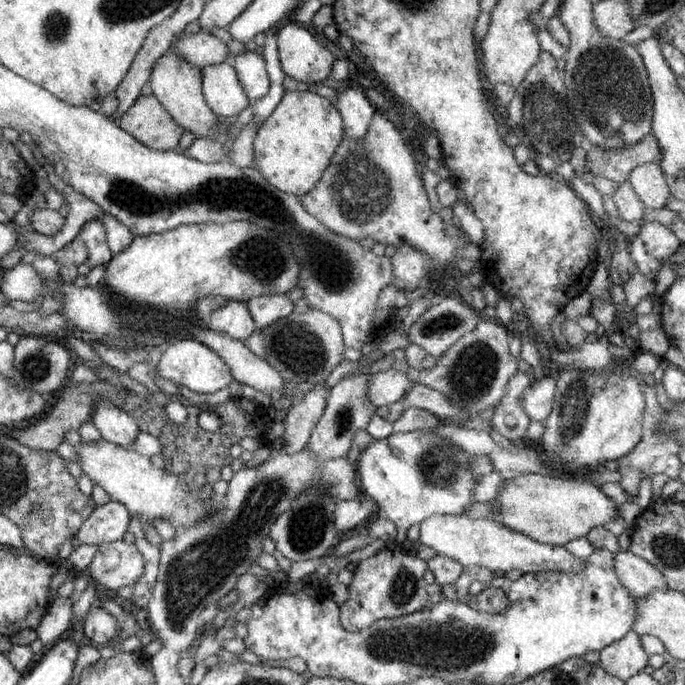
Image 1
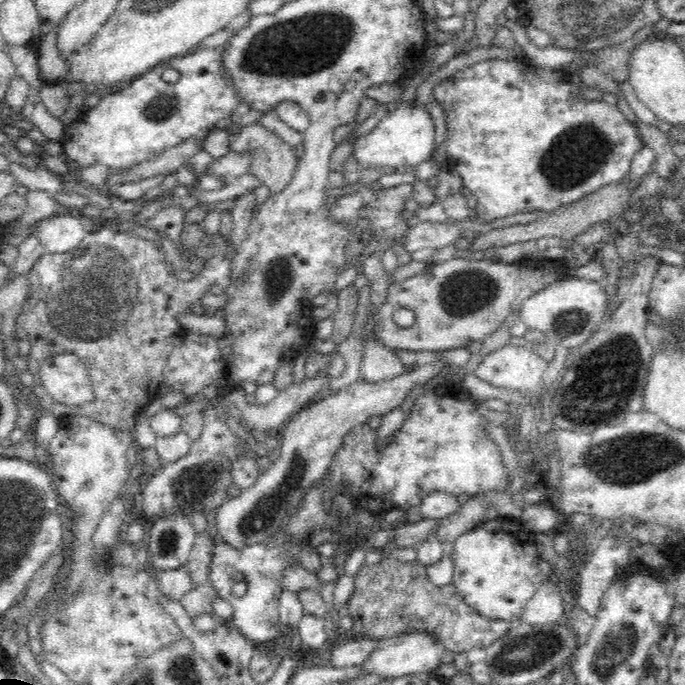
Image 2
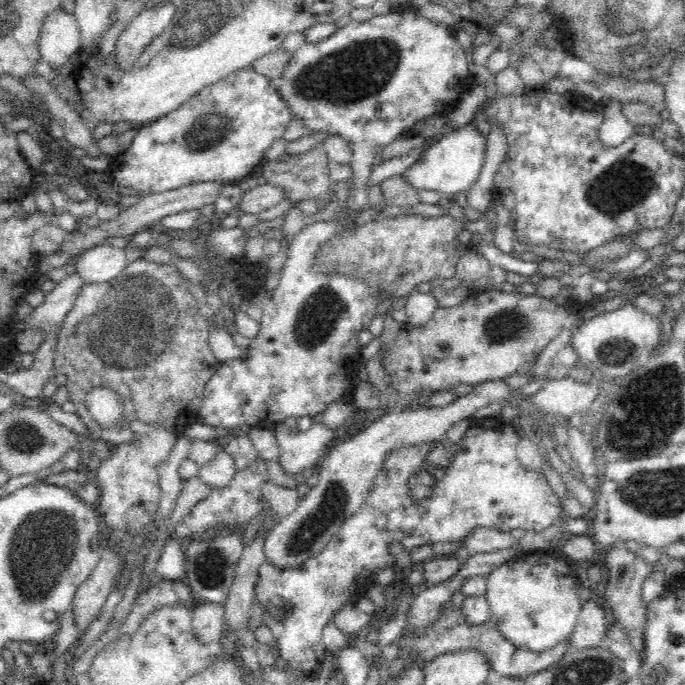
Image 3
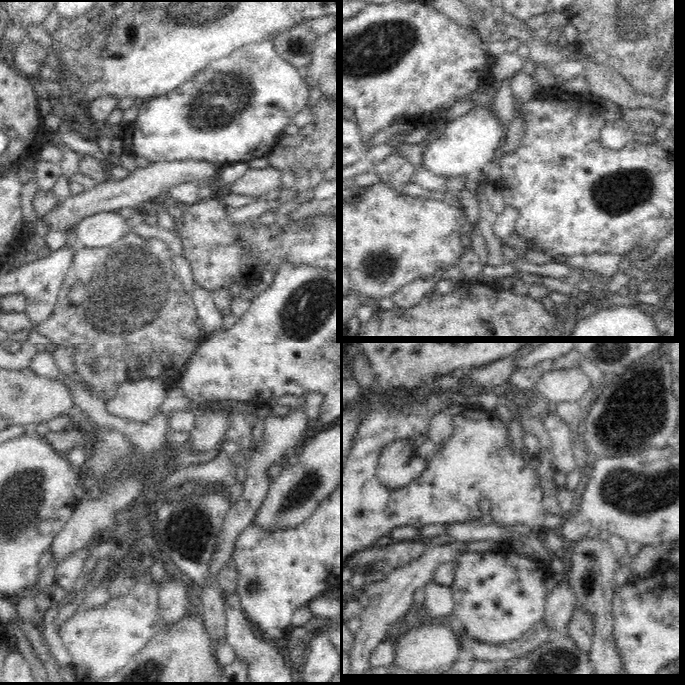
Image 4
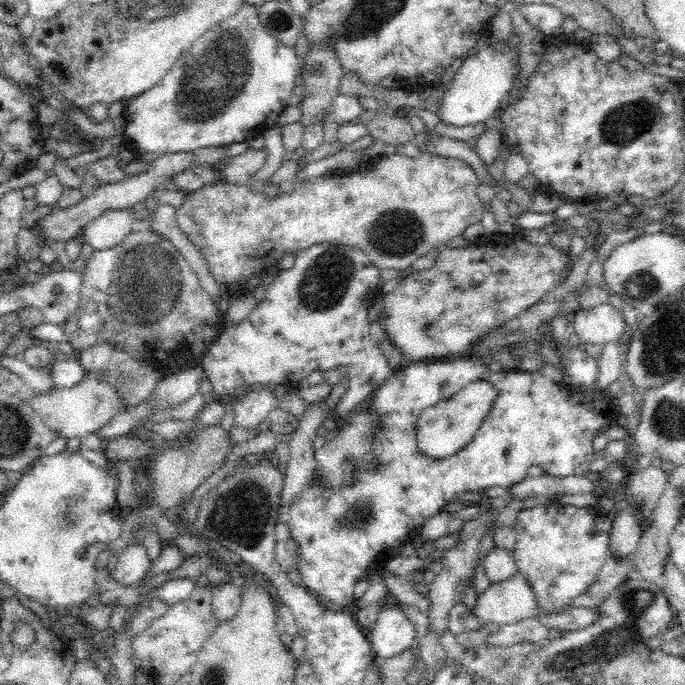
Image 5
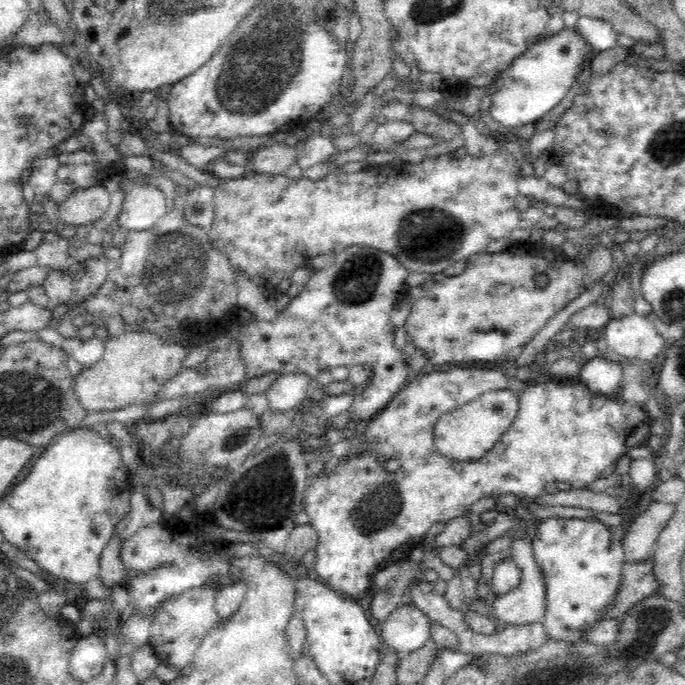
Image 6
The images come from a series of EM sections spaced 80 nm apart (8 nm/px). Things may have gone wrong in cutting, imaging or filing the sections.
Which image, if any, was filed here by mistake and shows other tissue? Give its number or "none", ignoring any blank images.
1

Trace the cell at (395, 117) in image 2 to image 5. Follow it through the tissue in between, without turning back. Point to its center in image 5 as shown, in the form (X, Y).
(473, 93)

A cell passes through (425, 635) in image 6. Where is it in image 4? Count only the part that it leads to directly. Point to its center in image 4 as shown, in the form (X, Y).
(323, 660)

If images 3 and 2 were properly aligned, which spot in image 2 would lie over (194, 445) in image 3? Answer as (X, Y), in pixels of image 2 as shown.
(154, 414)

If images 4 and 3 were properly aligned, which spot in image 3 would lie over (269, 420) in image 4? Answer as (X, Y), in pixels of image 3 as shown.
(284, 442)

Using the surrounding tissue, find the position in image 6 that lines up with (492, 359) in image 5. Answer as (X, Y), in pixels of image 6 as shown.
(518, 367)

